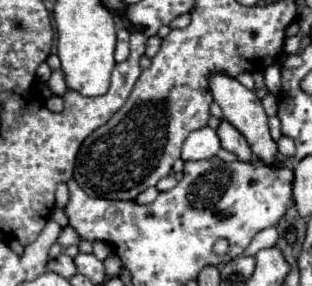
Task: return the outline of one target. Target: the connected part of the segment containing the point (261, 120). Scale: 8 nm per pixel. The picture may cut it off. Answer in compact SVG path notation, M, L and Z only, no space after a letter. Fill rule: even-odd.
M215 72L209 76L209 92L211 92L213 100L221 106L223 118L227 118L247 138L253 154L257 158L261 158L263 162L275 164L277 162L277 144L271 140L269 126L267 126L267 114L261 106L261 100L255 96L255 92L245 88L237 78L223 74L223 72Z

